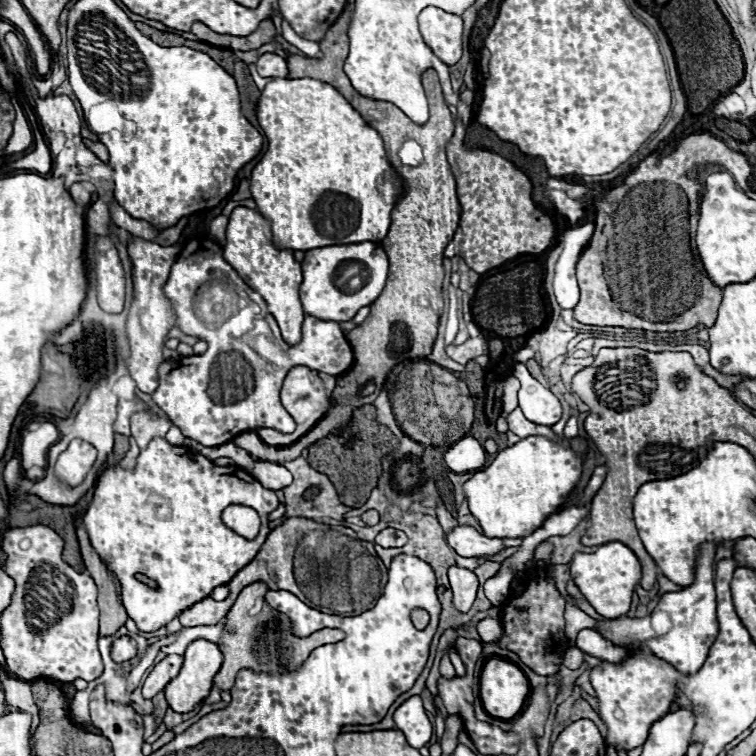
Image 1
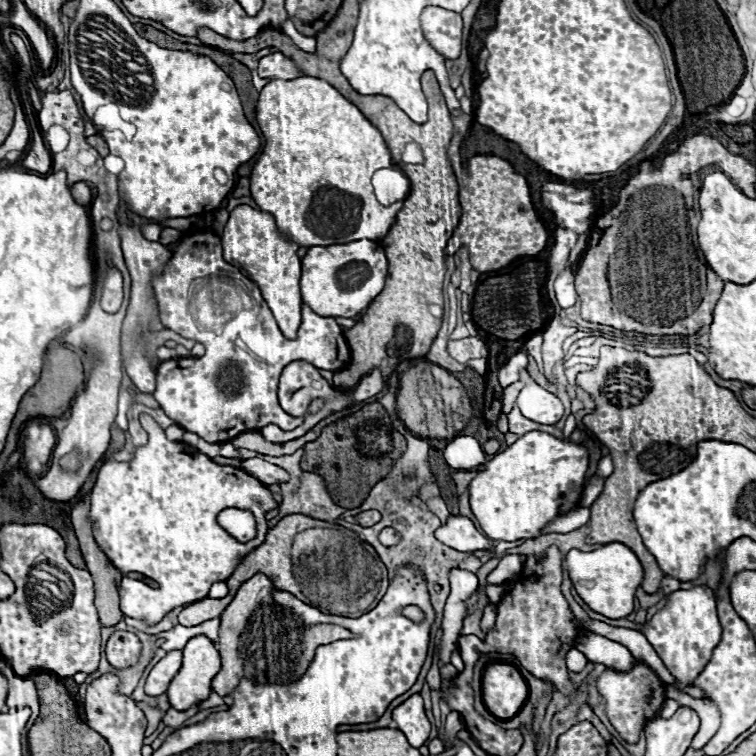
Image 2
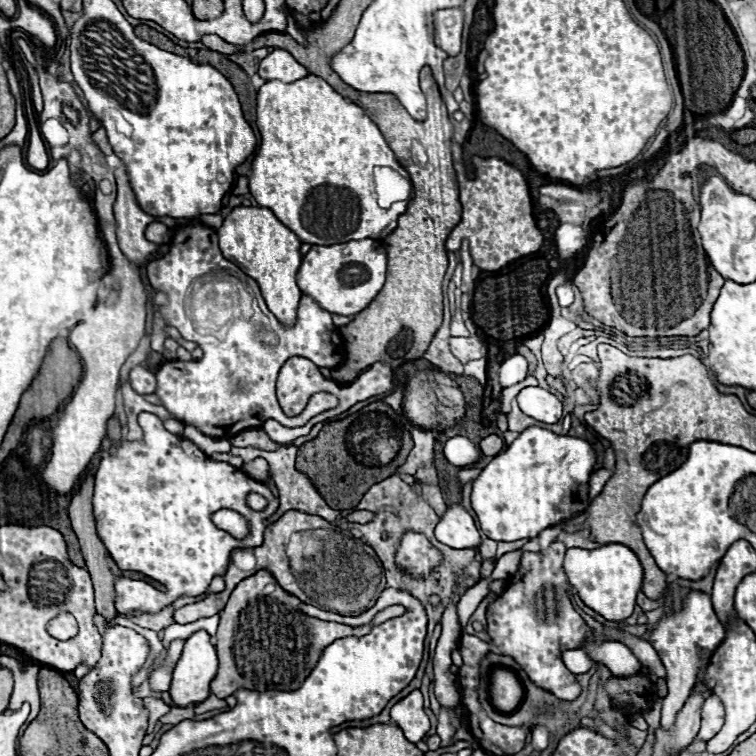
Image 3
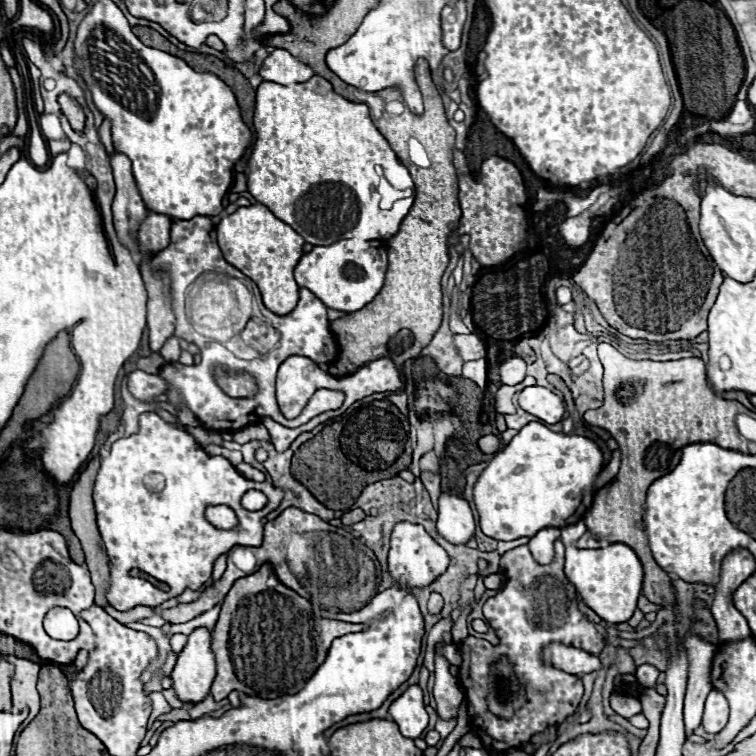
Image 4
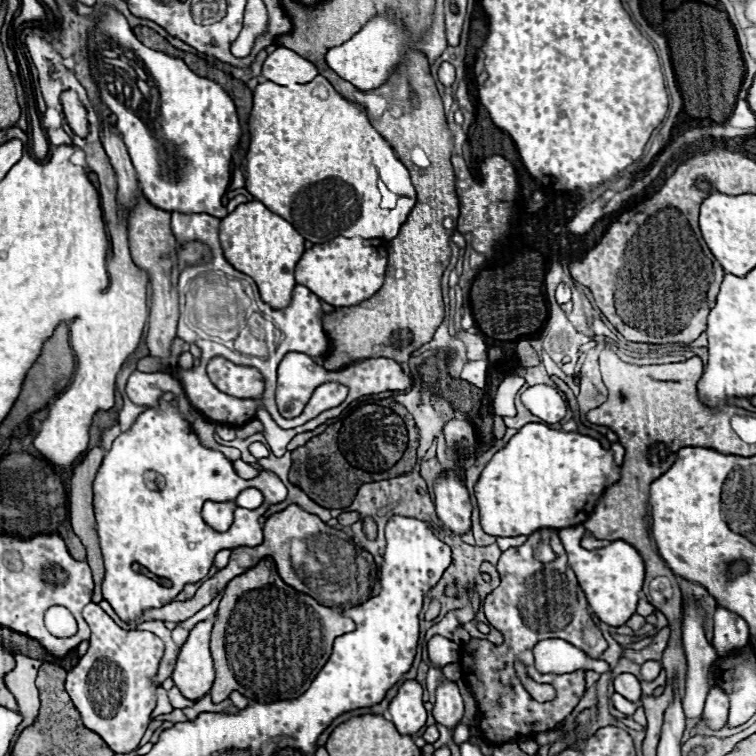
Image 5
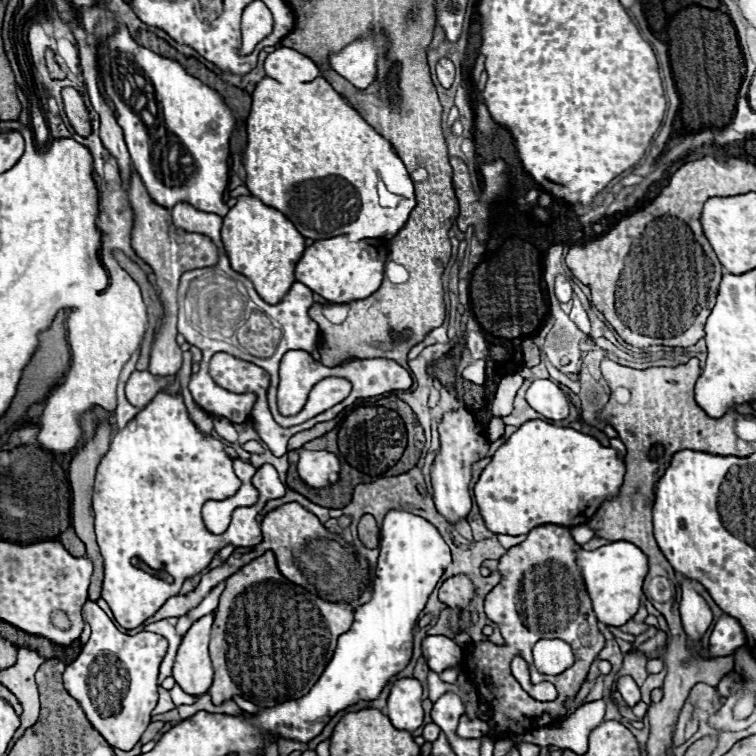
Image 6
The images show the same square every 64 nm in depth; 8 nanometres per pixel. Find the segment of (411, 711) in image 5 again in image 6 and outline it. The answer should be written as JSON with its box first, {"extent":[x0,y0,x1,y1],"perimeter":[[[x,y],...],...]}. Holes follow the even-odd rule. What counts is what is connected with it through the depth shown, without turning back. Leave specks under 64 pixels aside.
{"extent":[388,678,422,730],"perimeter":[[[398,678],[392,682],[388,696],[388,718],[400,730],[416,730],[422,726],[422,684],[416,678]]]}

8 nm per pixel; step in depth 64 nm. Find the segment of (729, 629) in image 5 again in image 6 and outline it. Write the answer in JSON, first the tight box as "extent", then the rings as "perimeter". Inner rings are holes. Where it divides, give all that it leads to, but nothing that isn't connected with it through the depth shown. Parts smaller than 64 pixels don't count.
{"extent":[710,616,746,658],"perimeter":[[[722,616],[710,634],[710,658],[720,658],[734,654],[736,648],[740,648],[746,642],[744,630],[736,618]]]}

